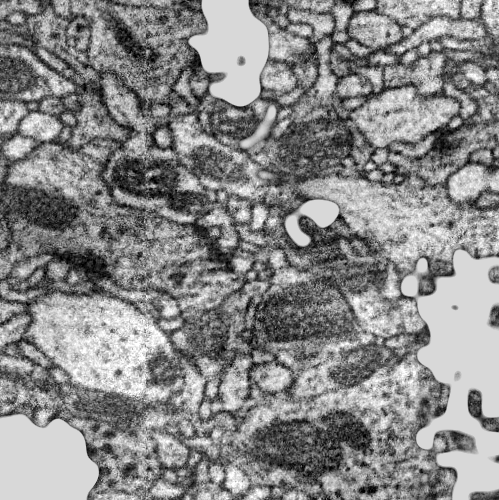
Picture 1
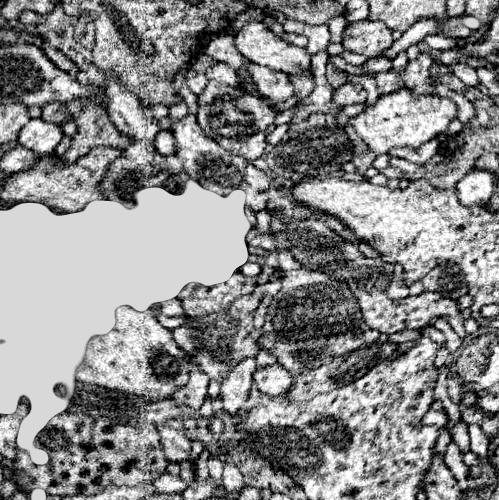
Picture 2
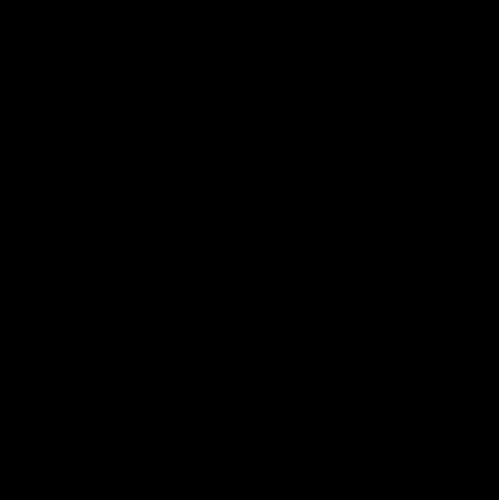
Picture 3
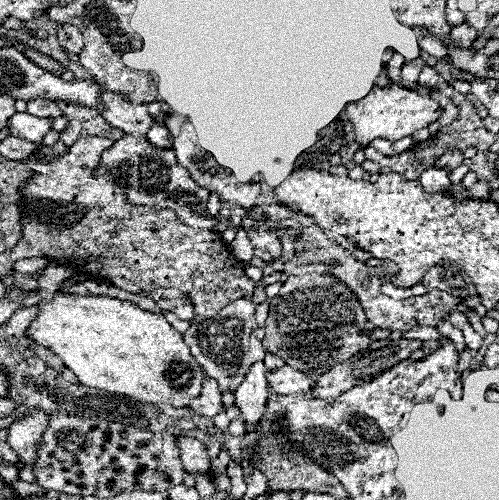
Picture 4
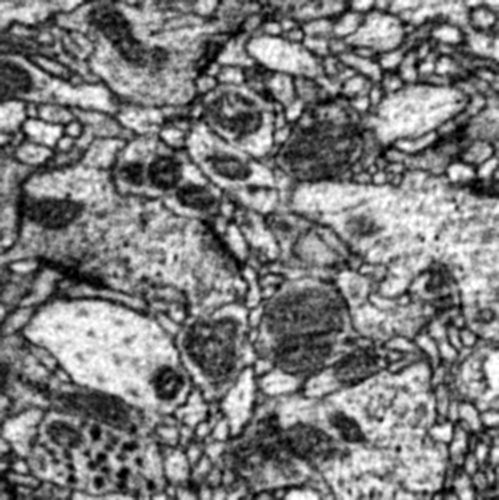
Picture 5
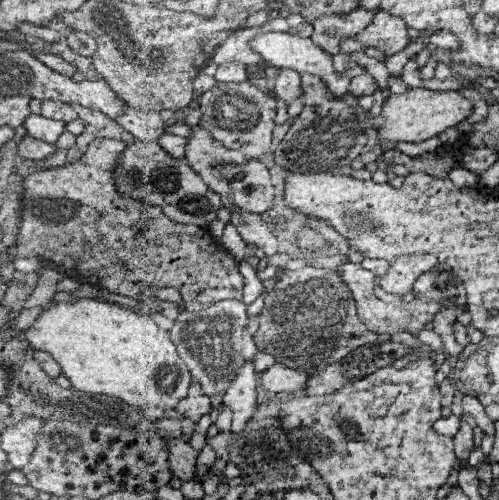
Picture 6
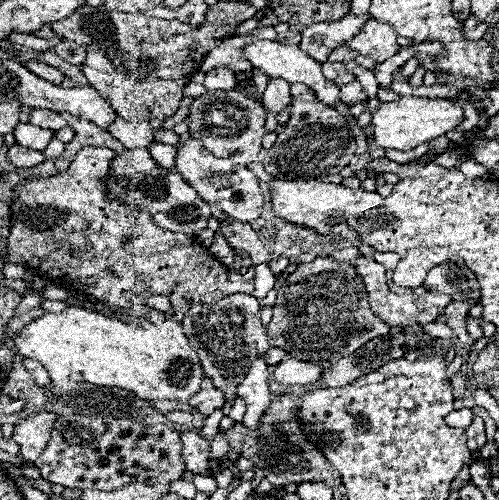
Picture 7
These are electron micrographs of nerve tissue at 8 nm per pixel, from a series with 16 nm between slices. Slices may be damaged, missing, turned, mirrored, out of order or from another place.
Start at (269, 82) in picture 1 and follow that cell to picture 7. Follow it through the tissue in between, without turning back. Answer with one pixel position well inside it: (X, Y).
(278, 98)

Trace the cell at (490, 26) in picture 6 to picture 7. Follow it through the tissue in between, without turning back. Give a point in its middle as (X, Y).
(473, 31)

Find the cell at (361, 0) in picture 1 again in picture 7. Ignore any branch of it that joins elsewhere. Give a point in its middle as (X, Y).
(361, 3)

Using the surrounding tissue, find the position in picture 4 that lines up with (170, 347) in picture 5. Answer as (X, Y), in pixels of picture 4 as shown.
(180, 342)

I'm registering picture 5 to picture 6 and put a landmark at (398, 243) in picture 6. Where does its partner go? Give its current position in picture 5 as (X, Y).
(395, 246)

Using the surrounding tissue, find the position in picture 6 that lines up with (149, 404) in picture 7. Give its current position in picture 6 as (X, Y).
(137, 412)

